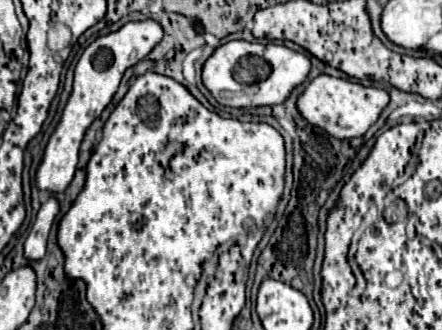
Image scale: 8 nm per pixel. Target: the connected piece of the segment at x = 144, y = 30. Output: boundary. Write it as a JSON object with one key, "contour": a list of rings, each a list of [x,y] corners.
{"contour":[[[144,19],[144,21],[130,21],[130,23],[122,25],[122,29],[98,37],[94,43],[90,43],[84,49],[84,53],[76,65],[76,71],[74,71],[72,95],[68,99],[68,105],[62,113],[62,119],[60,119],[56,131],[52,133],[48,145],[46,145],[44,159],[36,173],[38,189],[56,193],[56,191],[64,191],[68,187],[68,183],[74,177],[76,165],[78,165],[78,151],[80,151],[80,143],[84,139],[86,129],[92,125],[92,121],[96,117],[100,117],[100,113],[112,101],[124,71],[128,67],[136,65],[138,61],[142,61],[154,49],[154,45],[160,43],[160,39],[162,39],[160,23],[156,23],[154,19]]]}

